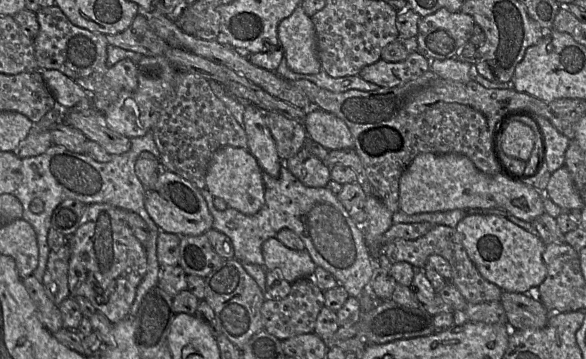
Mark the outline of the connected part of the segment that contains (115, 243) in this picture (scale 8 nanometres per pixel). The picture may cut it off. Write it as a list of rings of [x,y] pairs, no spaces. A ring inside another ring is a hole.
[[[107,203],[88,205],[76,232],[68,238],[71,256],[68,270],[70,297],[86,297],[97,311],[112,323],[126,319],[136,297],[137,287],[147,271],[147,255],[144,245],[134,236],[126,221],[126,210]]]

